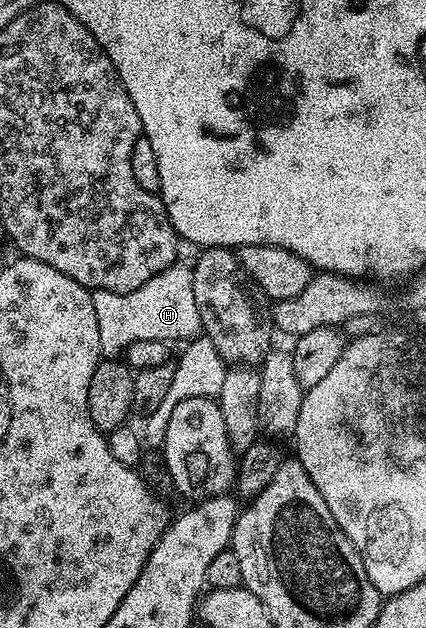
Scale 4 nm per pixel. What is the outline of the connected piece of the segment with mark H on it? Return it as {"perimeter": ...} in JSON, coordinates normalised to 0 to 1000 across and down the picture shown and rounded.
{"perimeter":[[[415,419],[390,425],[362,444],[315,457],[315,463],[270,467],[246,460],[214,462],[221,502],[230,502],[230,546],[246,570],[272,572],[305,546],[329,540],[371,540],[397,546],[439,546],[472,535],[469,503],[455,482],[451,422]]]}

